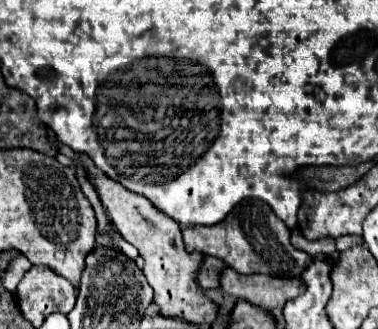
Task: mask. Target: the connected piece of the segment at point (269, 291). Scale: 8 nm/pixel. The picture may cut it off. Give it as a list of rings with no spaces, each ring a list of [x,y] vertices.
[[[230,267],[222,269],[220,273],[220,289],[252,305],[264,307],[268,311],[272,309],[274,313],[280,313],[288,299],[294,299],[304,291],[302,281],[298,277],[280,279],[280,277],[260,275],[260,273],[240,275]]]

